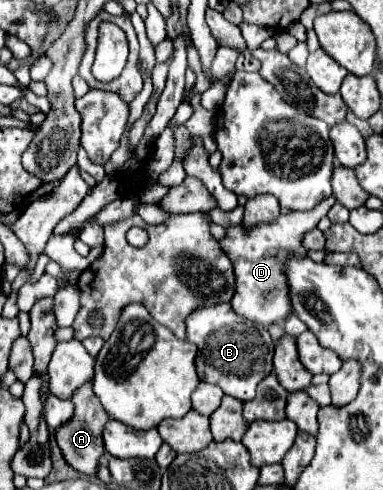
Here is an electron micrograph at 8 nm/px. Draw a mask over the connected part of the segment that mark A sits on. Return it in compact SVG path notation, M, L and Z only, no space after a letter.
M85 382L85 386L77 388L77 394L73 394L73 404L75 404L75 414L69 422L65 422L65 426L59 426L55 430L55 440L57 446L63 452L63 458L67 460L67 464L75 470L79 470L81 474L97 474L97 466L99 466L99 458L105 454L105 446L103 446L103 428L105 424L111 420L109 414L105 412L105 408L101 406L99 398L93 394L91 382Z

